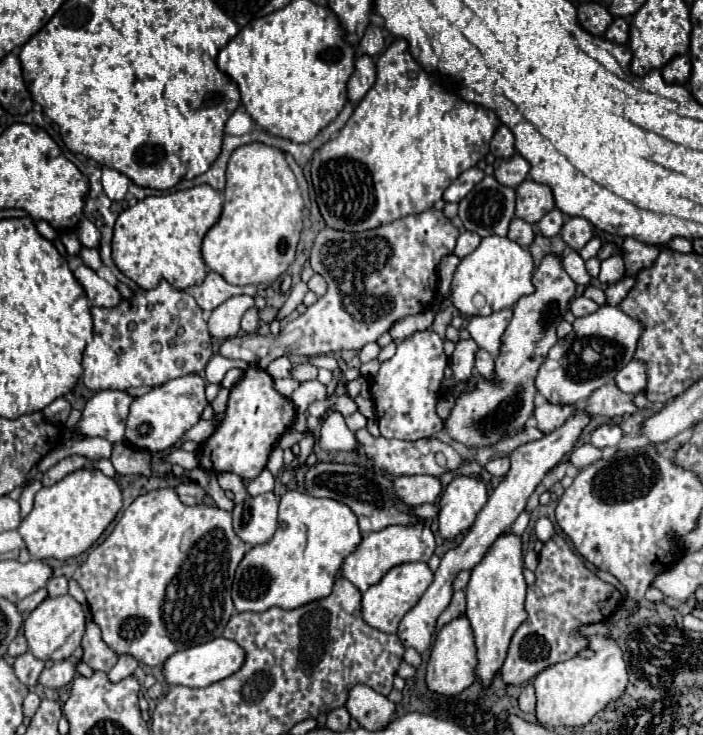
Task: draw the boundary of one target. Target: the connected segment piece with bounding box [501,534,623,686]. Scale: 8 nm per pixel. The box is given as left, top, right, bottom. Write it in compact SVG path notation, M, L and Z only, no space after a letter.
M553 534L543 544L543 548L539 552L539 564L535 568L535 576L537 576L537 582L527 588L527 600L525 600L525 608L527 608L529 616L513 634L513 640L511 640L511 646L507 652L507 660L501 668L501 678L511 686L523 686L533 676L537 676L541 670L545 670L557 662L565 662L565 660L573 658L581 648L585 648L589 644L587 636L579 634L581 624L597 624L597 622L607 620L623 602L623 594L613 584L599 580L583 564L583 560L571 550L571 546L565 542L565 538L561 538L559 534Z

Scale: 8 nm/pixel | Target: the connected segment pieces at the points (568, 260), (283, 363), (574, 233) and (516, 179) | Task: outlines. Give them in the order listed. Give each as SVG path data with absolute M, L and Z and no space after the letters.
M567 252L565 256L563 256L563 268L567 270L567 274L577 282L577 284L581 284L581 286L589 286L591 284L591 276L587 274L587 270L585 270L585 262L583 262L583 258L577 254L577 252Z
M277 358L275 362L269 364L267 372L273 376L273 378L289 378L291 376L291 362L289 358Z
M567 218L563 228L561 228L561 236L565 240L565 244L573 250L581 250L593 236L591 224L585 218Z
M513 154L507 160L497 160L495 178L499 184L517 188L529 174L529 162L521 154Z

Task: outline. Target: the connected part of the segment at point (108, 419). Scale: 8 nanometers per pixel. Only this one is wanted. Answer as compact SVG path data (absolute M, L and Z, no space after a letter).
M101 390L85 406L77 432L85 436L101 436L109 442L125 440L125 422L135 396L119 390Z

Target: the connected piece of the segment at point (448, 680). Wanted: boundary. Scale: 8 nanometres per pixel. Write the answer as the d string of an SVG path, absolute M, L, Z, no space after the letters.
M459 616L453 622L445 624L435 638L433 652L431 652L431 658L427 662L427 678L425 678L427 688L431 692L443 694L443 696L457 696L473 684L475 664L477 664L477 658L475 658L473 632L471 632L469 620L465 616Z

